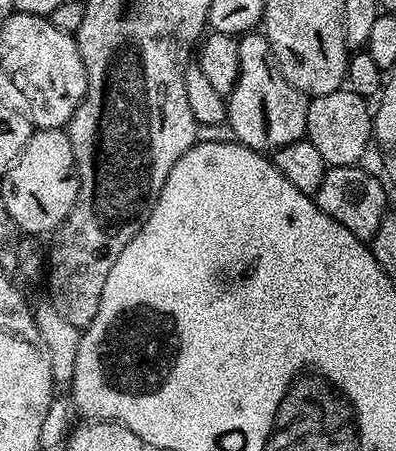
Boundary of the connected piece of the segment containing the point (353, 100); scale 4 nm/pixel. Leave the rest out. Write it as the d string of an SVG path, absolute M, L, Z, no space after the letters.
M345 86L334 90L334 94L322 94L309 99L306 110L306 138L322 154L331 167L359 165L368 144L373 143L373 109L365 97Z

